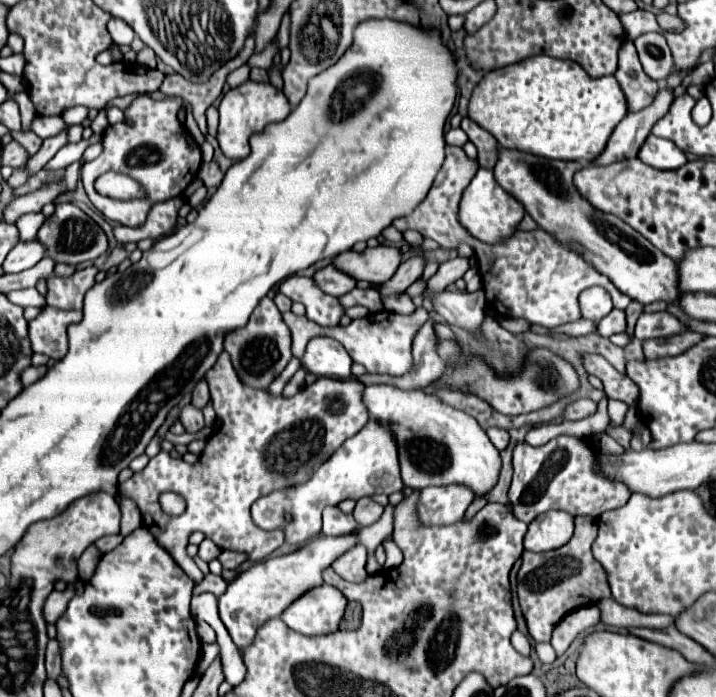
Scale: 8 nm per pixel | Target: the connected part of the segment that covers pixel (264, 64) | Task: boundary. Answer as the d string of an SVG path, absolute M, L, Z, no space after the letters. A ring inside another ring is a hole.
M263 50L261 54L251 56L247 64L249 66L259 66L259 68L265 68L265 70L271 70L271 66L273 66L273 54L269 50Z

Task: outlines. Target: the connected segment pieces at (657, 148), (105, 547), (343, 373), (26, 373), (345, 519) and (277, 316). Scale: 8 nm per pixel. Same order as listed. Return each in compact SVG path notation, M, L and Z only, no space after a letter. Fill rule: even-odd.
M649 134L645 144L641 146L639 158L645 164L659 168L659 170L677 170L687 162L685 152L681 152L681 148L677 148L673 142L653 136L653 134Z
M117 534L117 536L105 536L105 538L99 538L99 540L95 542L95 546L105 554L105 552L113 550L121 540L123 540L123 536L121 536L121 534Z
M311 352L305 354L301 362L313 374L337 378L349 378L353 364L353 360L347 354L311 354Z
M46 365L42 366L29 366L25 370L22 371L20 379L23 385L23 388L28 387L32 383L36 382L43 374L45 374L45 370L47 370Z
M327 506L323 510L323 530L325 536L345 536L357 530L357 522L351 514L343 514L337 506Z
M263 298L259 302L259 306L255 308L255 312L243 328L237 328L227 334L225 350L229 352L233 368L237 370L241 380L253 388L267 388L267 384L271 384L273 378L283 372L283 368L293 358L291 332L281 320L281 312L277 310L271 298Z

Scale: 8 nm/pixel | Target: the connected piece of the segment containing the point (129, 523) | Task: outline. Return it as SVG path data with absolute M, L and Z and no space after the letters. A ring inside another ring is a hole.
M121 498L121 512L123 512L121 534L127 536L129 532L133 532L135 528L141 526L141 514L139 514L139 508L135 506L135 502L125 500L125 498Z

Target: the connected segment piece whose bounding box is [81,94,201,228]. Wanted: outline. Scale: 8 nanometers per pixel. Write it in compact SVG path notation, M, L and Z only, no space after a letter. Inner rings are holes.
M141 94L125 110L125 120L105 130L101 156L95 158L93 162L85 162L81 176L89 200L107 220L119 222L129 228L139 228L145 222L147 212L155 202L183 196L185 188L197 178L197 172L201 168L201 150L191 138L191 134L187 132L187 128L177 120L177 112L181 106L183 100L177 96L153 100L151 96ZM109 170L129 174L131 178L141 182L147 196L143 200L113 200L113 198L99 196L93 188L93 182L103 172Z

